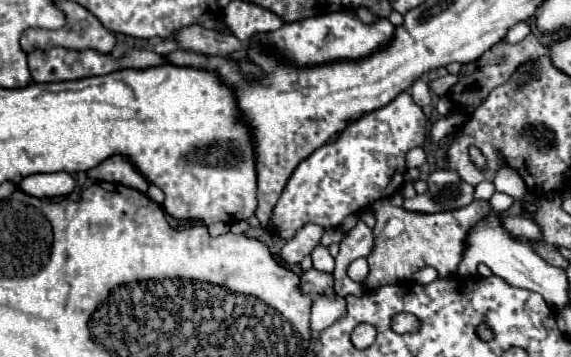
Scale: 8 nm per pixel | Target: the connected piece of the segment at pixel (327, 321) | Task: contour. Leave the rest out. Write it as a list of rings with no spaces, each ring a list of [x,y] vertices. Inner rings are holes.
[[[327,297],[317,299],[311,309],[311,329],[315,333],[331,327],[337,319],[345,315],[345,299],[343,297]]]

